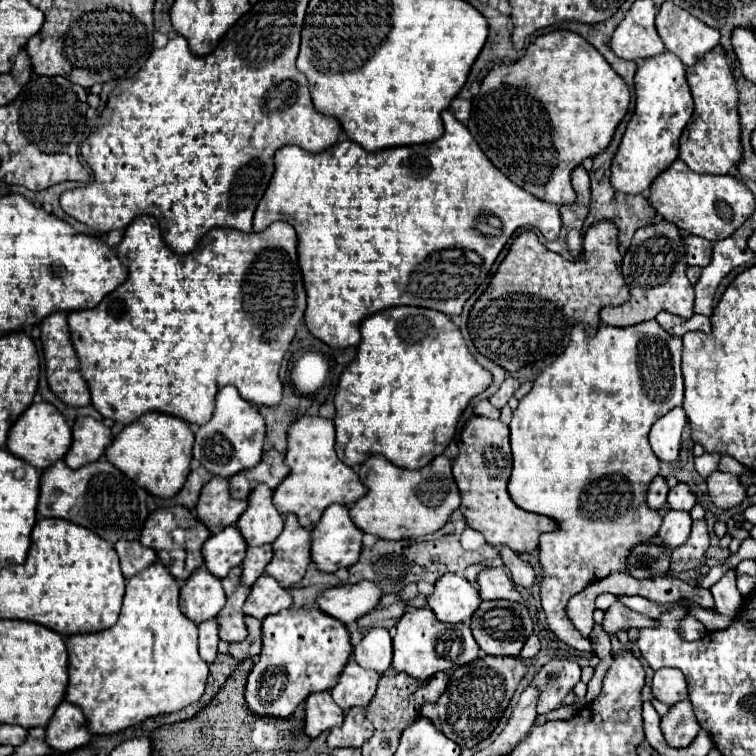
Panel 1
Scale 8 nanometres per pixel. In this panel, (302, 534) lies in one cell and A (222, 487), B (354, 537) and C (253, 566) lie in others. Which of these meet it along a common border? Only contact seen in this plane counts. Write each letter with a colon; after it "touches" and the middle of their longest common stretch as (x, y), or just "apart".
A: apart
B: touches (310, 545)
C: touches (270, 559)

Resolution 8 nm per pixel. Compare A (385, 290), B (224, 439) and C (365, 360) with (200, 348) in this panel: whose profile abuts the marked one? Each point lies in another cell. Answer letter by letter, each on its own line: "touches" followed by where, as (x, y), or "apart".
A: touches (297, 255)
B: touches (240, 396)
C: apart

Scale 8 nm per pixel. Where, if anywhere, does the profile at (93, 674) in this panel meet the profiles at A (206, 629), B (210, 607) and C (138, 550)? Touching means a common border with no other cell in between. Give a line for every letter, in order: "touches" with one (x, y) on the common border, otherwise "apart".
A: touches (197, 647)
B: touches (180, 607)
C: touches (142, 569)

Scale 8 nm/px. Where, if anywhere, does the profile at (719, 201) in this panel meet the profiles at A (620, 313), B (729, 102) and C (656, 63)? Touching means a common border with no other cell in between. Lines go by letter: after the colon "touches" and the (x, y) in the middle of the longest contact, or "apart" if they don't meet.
A: touches (676, 225)
B: touches (700, 172)
C: touches (658, 176)

